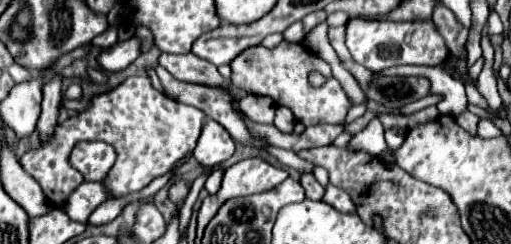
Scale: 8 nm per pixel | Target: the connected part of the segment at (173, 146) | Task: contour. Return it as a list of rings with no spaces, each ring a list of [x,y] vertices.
[[[133,75],[115,89],[95,95],[87,109],[77,117],[59,123],[53,141],[41,145],[37,151],[25,153],[21,165],[43,187],[47,201],[53,207],[63,207],[65,197],[84,181],[83,176],[69,164],[73,145],[79,141],[103,141],[113,145],[117,151],[117,161],[105,177],[105,185],[111,189],[111,197],[119,197],[143,189],[155,177],[169,173],[177,161],[187,157],[195,149],[203,117],[205,115],[199,109],[177,103],[159,93],[151,85],[149,77]]]

